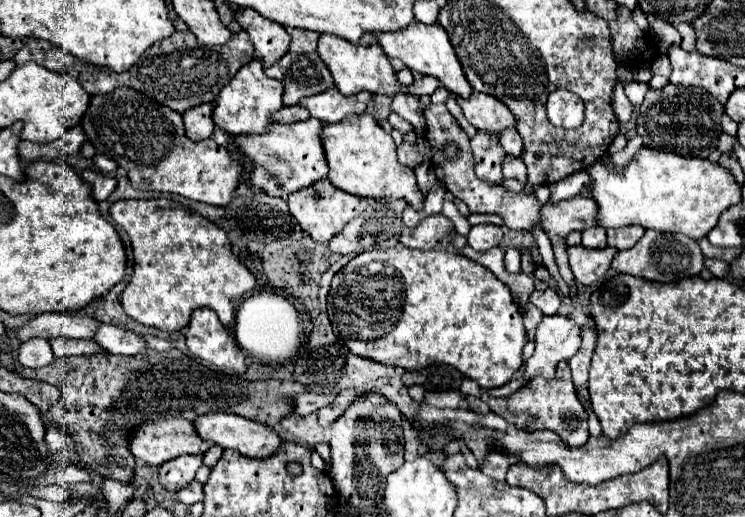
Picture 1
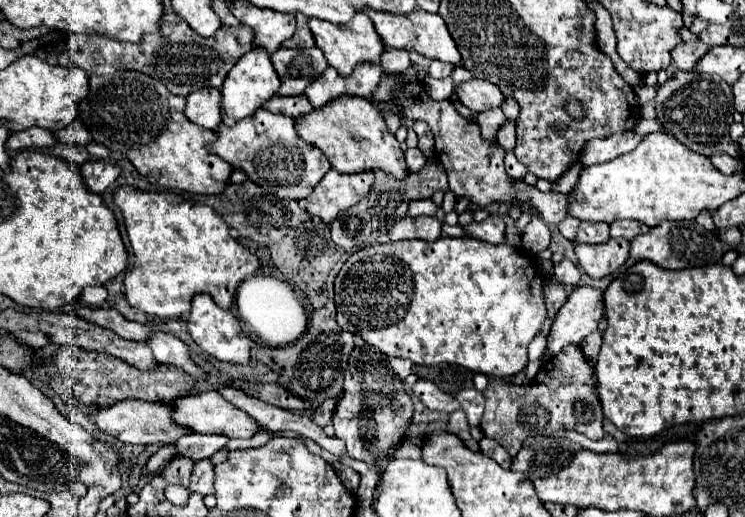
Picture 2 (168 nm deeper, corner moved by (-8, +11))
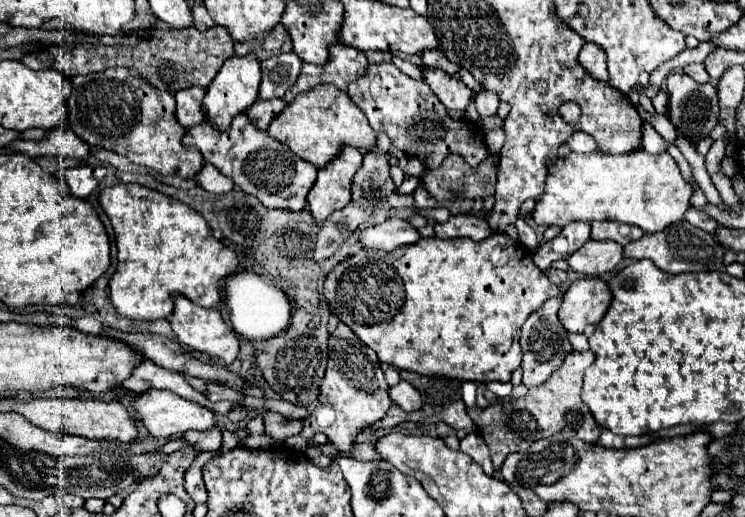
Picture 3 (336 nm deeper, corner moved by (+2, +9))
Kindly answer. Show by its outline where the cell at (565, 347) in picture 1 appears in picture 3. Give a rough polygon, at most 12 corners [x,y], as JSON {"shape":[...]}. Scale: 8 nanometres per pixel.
{"shape":[[578,279],[564,293],[558,317],[582,333],[604,317],[606,281]]}

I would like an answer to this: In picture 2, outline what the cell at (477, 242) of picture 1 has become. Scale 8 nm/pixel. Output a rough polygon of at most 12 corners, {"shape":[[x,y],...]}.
{"shape":[[500,215],[464,229],[474,239],[504,243],[506,225]]}

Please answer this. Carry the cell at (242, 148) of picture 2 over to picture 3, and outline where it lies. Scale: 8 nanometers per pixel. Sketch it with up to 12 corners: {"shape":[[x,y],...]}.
{"shape":[[242,113],[186,145],[270,209],[304,209],[316,167]]}

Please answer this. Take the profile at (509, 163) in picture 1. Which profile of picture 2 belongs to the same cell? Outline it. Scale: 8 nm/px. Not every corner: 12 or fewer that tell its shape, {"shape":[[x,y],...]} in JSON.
{"shape":[[514,123],[498,131],[498,145],[508,153],[516,147]]}

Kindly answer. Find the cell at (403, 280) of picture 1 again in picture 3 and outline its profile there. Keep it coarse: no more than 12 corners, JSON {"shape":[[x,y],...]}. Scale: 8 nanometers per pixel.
{"shape":[[504,233],[366,249],[326,301],[380,363],[506,383],[560,287]]}

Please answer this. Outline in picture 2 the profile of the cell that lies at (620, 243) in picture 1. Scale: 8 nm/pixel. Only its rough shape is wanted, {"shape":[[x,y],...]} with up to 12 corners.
{"shape":[[638,221],[610,223],[612,237],[634,239],[642,233]]}

